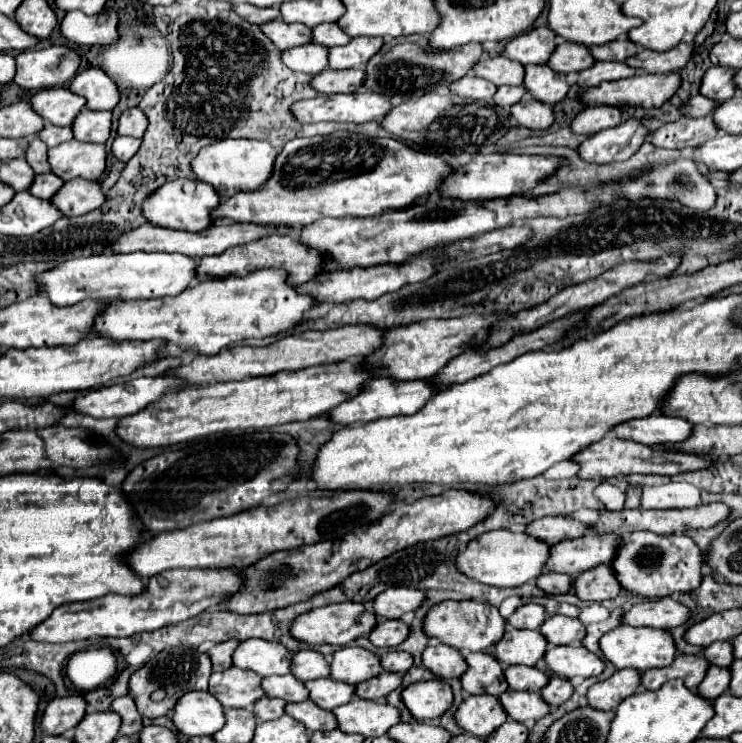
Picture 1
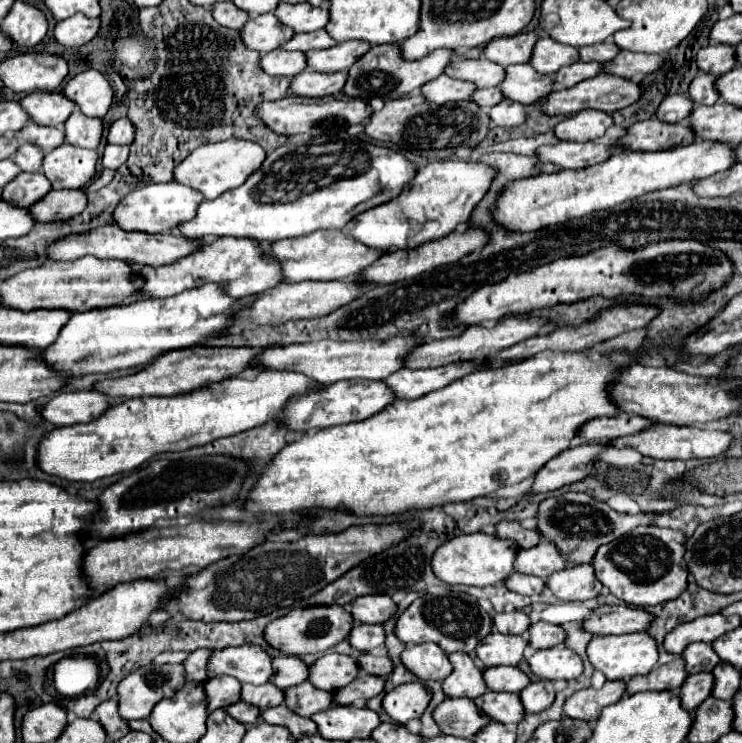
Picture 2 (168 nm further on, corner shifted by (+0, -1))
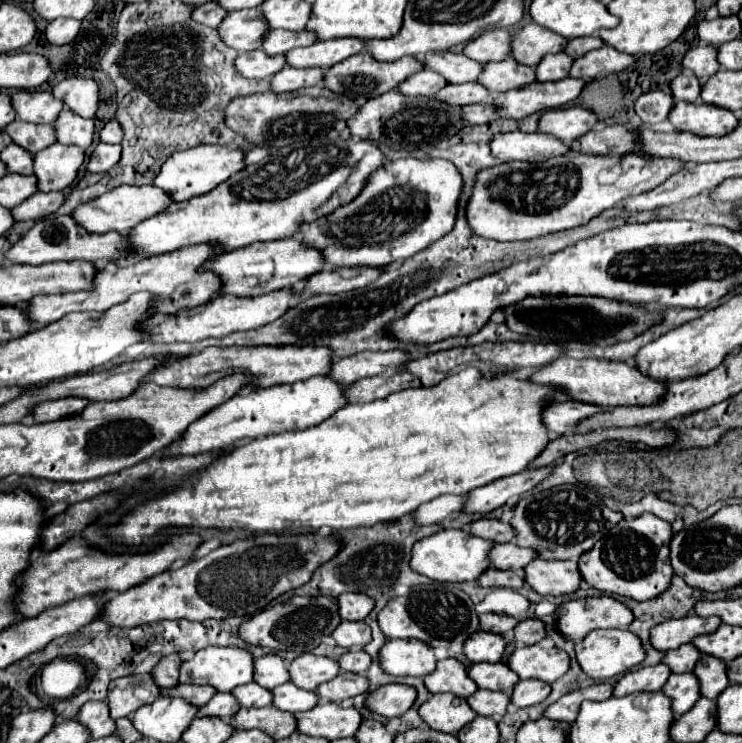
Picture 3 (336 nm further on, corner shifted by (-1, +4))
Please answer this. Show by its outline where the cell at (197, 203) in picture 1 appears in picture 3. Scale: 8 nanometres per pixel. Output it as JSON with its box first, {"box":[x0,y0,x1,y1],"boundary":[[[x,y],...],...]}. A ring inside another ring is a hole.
{"box":[72,184,172,234],"boundary":[[[146,184],[146,186],[118,186],[118,188],[102,194],[98,200],[78,206],[72,216],[88,232],[104,234],[108,230],[116,230],[116,232],[122,234],[122,232],[130,232],[134,226],[138,226],[146,218],[152,218],[154,214],[160,214],[170,204],[172,204],[172,198],[164,190],[154,186],[154,184]]]}

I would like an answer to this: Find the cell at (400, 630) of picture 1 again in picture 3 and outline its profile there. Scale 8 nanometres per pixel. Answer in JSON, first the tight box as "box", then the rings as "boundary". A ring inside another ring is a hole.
{"box":[332,622,372,648],"boundary":[[[342,622],[338,626],[338,630],[334,630],[332,638],[342,648],[350,648],[354,644],[366,646],[372,640],[372,630],[366,622]]]}

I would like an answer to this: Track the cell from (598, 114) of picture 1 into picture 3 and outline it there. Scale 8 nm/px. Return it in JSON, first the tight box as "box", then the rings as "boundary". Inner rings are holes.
{"box":[538,106,598,144],"boundary":[[[570,106],[544,112],[538,120],[538,132],[552,134],[558,140],[570,144],[572,140],[578,140],[586,132],[590,132],[596,124],[598,116],[592,110],[582,106]]]}

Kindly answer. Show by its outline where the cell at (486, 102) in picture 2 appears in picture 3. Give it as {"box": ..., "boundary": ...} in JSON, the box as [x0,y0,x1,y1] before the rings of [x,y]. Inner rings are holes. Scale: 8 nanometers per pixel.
{"box":[436,82,490,106],"boundary":[[[466,82],[466,84],[450,84],[438,92],[436,98],[442,98],[444,102],[450,102],[450,106],[468,106],[468,104],[482,104],[490,100],[490,92],[478,84],[478,82]]]}

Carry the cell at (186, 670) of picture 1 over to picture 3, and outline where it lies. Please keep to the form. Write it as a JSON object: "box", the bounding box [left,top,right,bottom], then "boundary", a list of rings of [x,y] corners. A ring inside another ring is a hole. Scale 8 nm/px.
{"box":[108,674,162,718],"boundary":[[[136,674],[136,676],[124,676],[110,682],[108,688],[108,708],[110,716],[116,718],[130,718],[140,706],[154,702],[158,696],[162,696],[162,688],[154,682],[152,674]],[[136,688],[140,692],[146,692],[146,698],[136,696]]]}

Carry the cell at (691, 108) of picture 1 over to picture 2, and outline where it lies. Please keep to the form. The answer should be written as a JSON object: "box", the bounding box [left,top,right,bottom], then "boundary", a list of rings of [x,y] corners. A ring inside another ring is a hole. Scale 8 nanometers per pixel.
{"box":[657,95,693,123],"boundary":[[[669,95],[657,107],[657,119],[665,119],[667,123],[677,123],[689,117],[693,109],[693,101],[687,95]]]}

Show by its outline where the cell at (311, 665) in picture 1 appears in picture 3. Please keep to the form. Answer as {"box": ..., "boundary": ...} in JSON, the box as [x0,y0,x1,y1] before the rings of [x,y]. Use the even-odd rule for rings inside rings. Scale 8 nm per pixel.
{"box":[254,654,290,690],"boundary":[[[266,654],[262,658],[256,658],[254,682],[258,682],[260,686],[266,686],[268,690],[274,690],[276,686],[290,682],[288,662],[278,654]]]}

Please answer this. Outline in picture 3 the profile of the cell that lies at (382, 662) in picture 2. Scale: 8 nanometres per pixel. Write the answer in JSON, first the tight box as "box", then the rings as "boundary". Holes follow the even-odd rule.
{"box":[338,650,372,674],"boundary":[[[360,650],[360,652],[346,652],[338,662],[340,662],[342,670],[346,670],[346,672],[360,672],[362,674],[362,672],[366,672],[370,668],[372,658],[370,658],[370,654]]]}

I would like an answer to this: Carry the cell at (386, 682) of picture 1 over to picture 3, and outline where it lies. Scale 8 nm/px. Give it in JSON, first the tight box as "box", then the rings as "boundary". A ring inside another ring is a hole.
{"box":[318,672,370,702],"boundary":[[[342,672],[338,678],[324,682],[318,688],[318,696],[322,702],[342,702],[344,698],[354,698],[358,694],[366,694],[370,686],[370,680],[362,674],[354,672]]]}

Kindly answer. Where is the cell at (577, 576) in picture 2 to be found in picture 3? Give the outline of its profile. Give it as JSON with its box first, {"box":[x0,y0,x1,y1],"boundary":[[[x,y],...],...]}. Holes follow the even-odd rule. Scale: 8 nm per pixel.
{"box":[526,560,582,596],"boundary":[[[534,560],[532,566],[526,566],[526,582],[542,596],[566,596],[574,594],[576,590],[568,588],[580,588],[582,574],[578,574],[578,562],[576,560],[564,560],[564,562],[550,562],[550,560]]]}

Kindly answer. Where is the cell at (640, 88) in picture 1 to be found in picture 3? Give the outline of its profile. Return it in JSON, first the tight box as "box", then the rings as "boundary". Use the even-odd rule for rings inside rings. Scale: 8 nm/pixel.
{"box":[494,78,586,120],"boundary":[[[564,78],[558,82],[534,82],[530,86],[498,94],[494,102],[500,106],[502,118],[520,120],[524,116],[560,108],[568,102],[574,102],[584,90],[586,82],[578,78]]]}

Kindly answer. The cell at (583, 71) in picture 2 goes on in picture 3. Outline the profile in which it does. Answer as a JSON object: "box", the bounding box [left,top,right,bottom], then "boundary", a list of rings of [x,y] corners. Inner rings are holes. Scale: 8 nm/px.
{"box":[536,54,574,82],"boundary":[[[548,54],[546,58],[542,58],[542,62],[536,66],[538,72],[538,80],[542,82],[556,82],[568,76],[570,68],[574,64],[574,58],[570,58],[568,54]]]}

